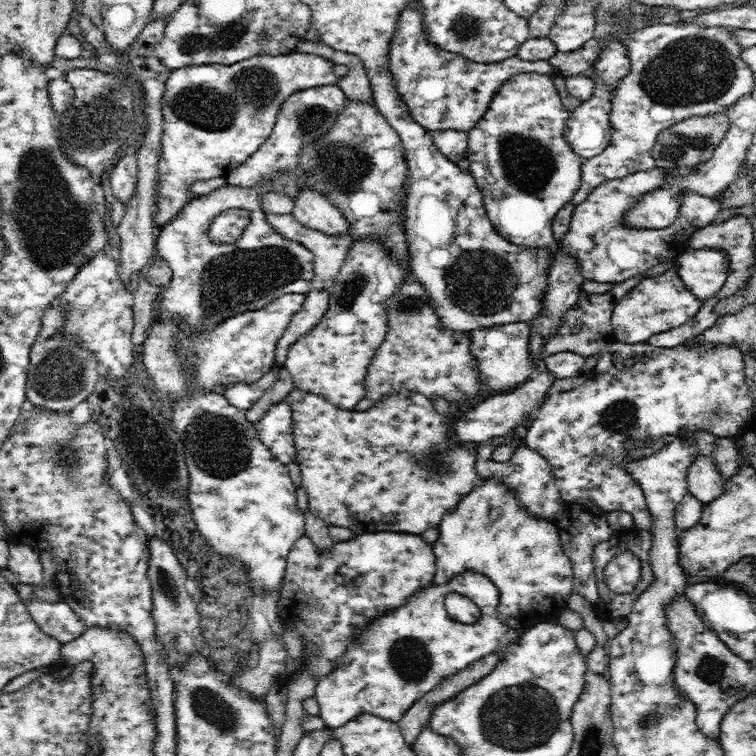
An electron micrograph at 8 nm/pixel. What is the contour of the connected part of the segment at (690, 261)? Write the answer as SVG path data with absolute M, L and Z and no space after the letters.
M695 248L684 251L677 260L677 269L685 287L700 300L718 294L729 275L728 255L717 248Z

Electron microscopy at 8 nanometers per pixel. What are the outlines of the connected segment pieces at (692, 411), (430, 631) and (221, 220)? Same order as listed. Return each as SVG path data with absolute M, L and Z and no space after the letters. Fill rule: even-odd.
M614 340L601 353L598 354L597 363L591 372L587 373L587 379L577 388L565 392L556 392L554 386L550 387L548 396L543 400L537 411L537 418L527 427L525 442L529 449L539 452L552 467L552 475L556 479L556 485L562 499L567 505L578 503L579 501L590 501L594 503L605 514L613 510L624 510L631 514L634 519L635 528L642 531L650 531L653 526L652 515L648 509L647 501L645 500L644 492L638 483L634 481L634 477L625 470L626 462L634 462L633 444L638 441L651 441L660 437L670 437L678 435L682 430L702 429L710 431L719 438L730 437L741 433L744 424L750 419L753 414L753 400L751 392L746 384L744 377L744 355L742 349L738 345L696 345L690 347L690 343L679 344L672 348L664 348L652 346L648 342L641 343L625 343Z
M466 570L462 574L457 574L454 578L451 578L446 584L436 584L430 583L428 586L424 587L424 590L418 590L416 594L412 594L412 598L406 602L404 606L396 607L388 612L388 614L380 615L375 619L367 622L367 625L363 628L363 633L358 633L356 635L355 641L352 642L350 648L348 648L347 653L342 657L340 666L337 666L330 674L327 674L324 678L319 680L319 683L315 688L315 699L319 704L319 717L325 722L325 726L328 728L338 728L344 726L347 722L350 722L358 713L372 713L376 717L380 717L384 720L390 720L392 722L399 722L399 720L404 716L404 713L420 698L425 694L428 694L436 685L439 685L445 678L451 677L453 674L459 673L466 666L471 665L472 662L478 659L484 658L487 654L498 653L498 661L503 659L505 652L507 651L507 646L519 641L521 634L524 630L514 630L510 628L507 624L504 624L498 616L499 606L499 591L494 586L494 581L482 575L480 572L474 572L472 570ZM452 592L458 592L466 598L470 598L474 604L476 604L480 609L480 618L474 624L462 624L461 622L456 622L446 610L445 598L448 594Z
M240 208L224 210L212 220L208 228L208 235L218 244L233 243L239 240L240 234L247 228L249 222L248 210Z

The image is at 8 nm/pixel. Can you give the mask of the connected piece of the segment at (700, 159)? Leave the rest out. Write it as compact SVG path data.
M714 114L714 116L692 116L692 118L686 118L686 120L678 122L676 125L661 130L652 149L655 166L666 170L672 169L674 166L693 167L710 160L716 147L728 132L729 125L727 114Z

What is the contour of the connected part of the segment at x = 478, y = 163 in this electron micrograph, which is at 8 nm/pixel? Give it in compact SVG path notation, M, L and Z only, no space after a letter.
M523 72L522 74L516 74L516 76L512 76L512 78L508 78L507 81L504 81L504 84L496 90L496 96L492 98L492 102L490 102L490 106L488 106L488 111L480 118L476 126L468 130L469 139L466 156L469 162L469 173L475 178L477 187L483 194L483 204L497 233L502 235L513 245L527 246L532 249L547 248L550 253L556 254L560 246L559 240L554 239L554 234L552 233L552 220L554 220L554 217L558 214L558 210L560 210L564 204L571 202L574 193L580 188L582 176L581 168L584 160L571 149L571 146L565 139L565 126L568 118L571 117L571 112L566 111L566 108L562 105L554 81L552 81L552 77L553 74Z

